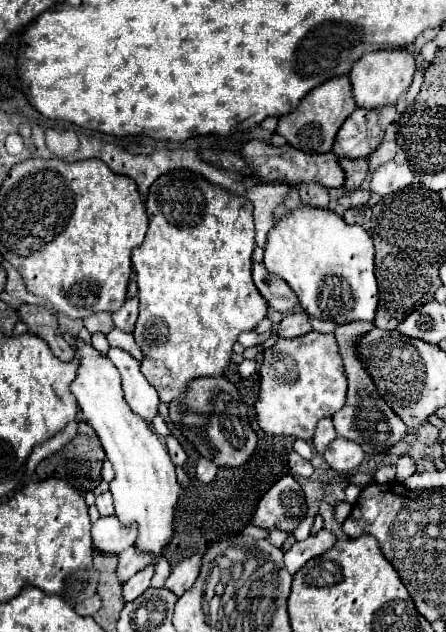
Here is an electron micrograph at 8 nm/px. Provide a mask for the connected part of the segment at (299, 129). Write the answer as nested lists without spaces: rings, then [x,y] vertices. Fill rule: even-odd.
[[[348,75],[332,77],[324,81],[324,85],[318,85],[316,89],[312,89],[312,93],[308,93],[308,97],[304,97],[292,113],[280,117],[276,133],[282,135],[290,145],[294,145],[300,151],[328,153],[332,151],[340,125],[346,121],[346,117],[350,117],[354,109],[356,109],[356,101],[352,95],[352,85]]]

